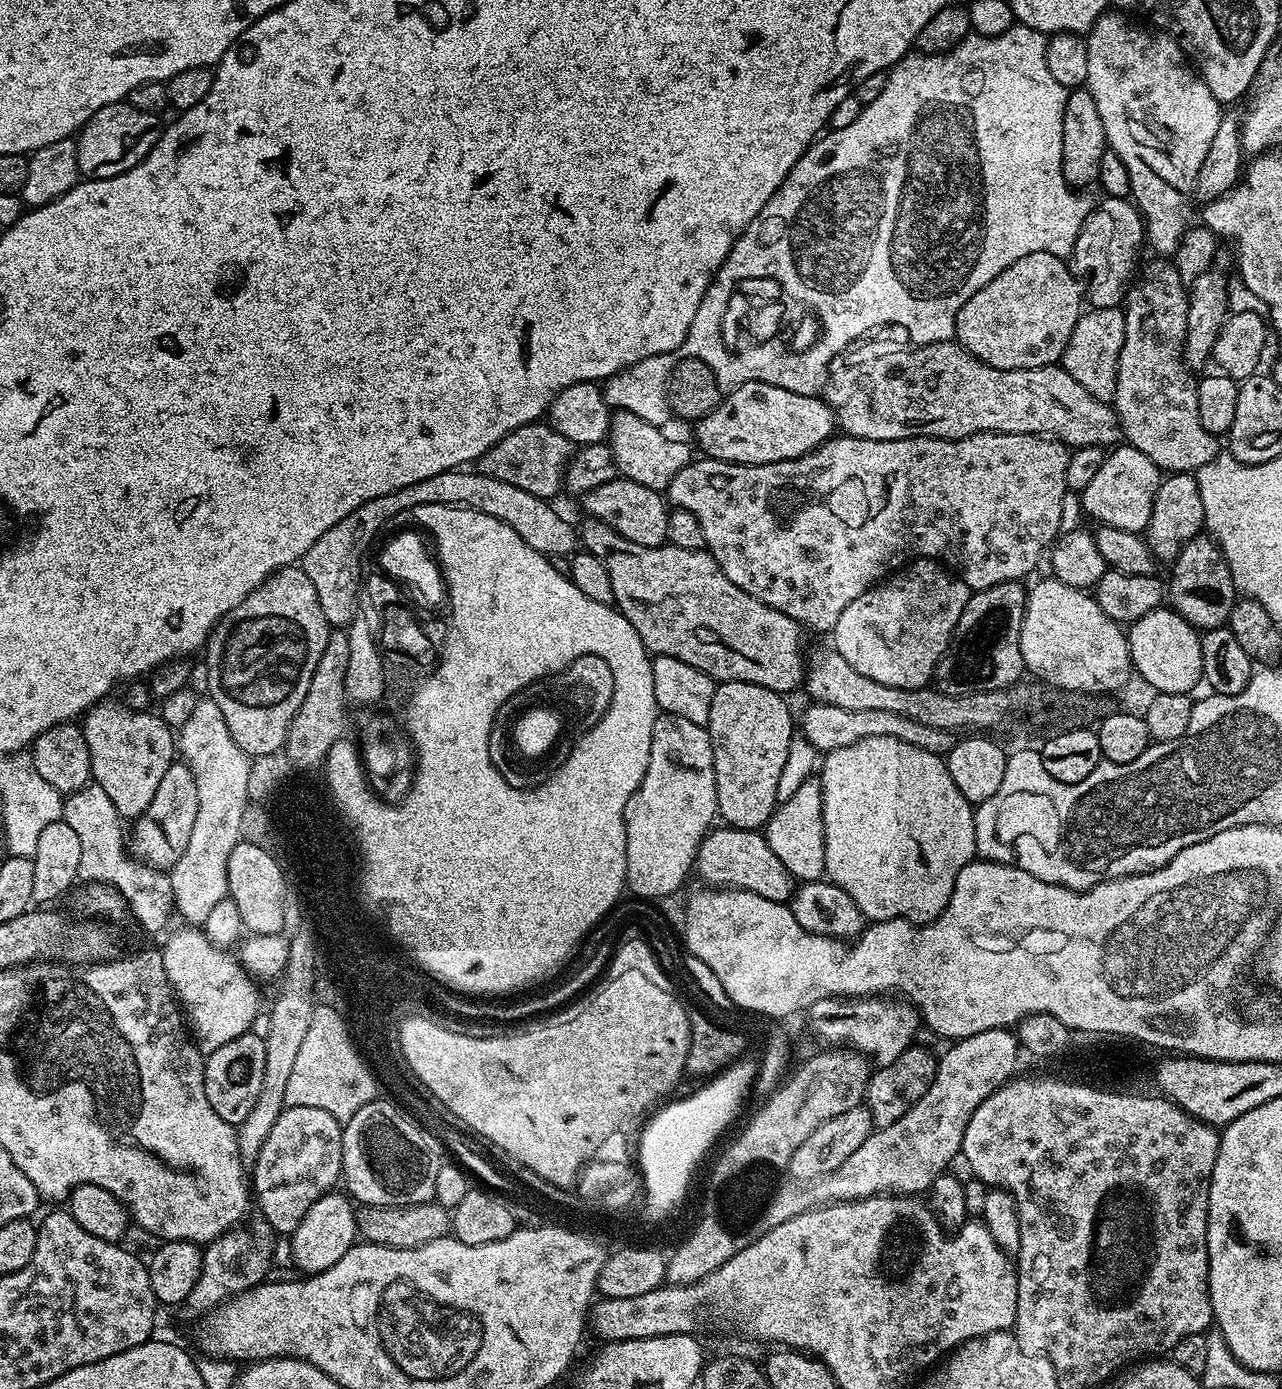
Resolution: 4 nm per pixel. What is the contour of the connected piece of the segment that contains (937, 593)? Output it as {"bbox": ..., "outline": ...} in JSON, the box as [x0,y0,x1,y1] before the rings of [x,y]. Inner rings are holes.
{"bbox":[830,558,970,688],"outline":[[[916,558],[904,567],[908,566],[854,598],[854,602],[842,610],[838,622],[832,627],[830,639],[831,647],[842,654],[842,658],[846,658],[846,662],[850,662],[858,674],[866,674],[866,678],[874,678],[874,682],[882,682],[882,686],[922,688],[933,679],[936,666],[948,649],[952,631],[954,626],[958,626],[958,618],[962,618],[970,590],[966,582],[935,560]]]}

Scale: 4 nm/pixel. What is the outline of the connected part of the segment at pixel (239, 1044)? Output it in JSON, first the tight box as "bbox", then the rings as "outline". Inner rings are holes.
{"bbox":[204,1030,266,1126],"outline":[[[252,1030],[243,1032],[238,1038],[226,1042],[222,1046],[218,1046],[218,1050],[207,1053],[204,1062],[206,1098],[210,1102],[210,1106],[214,1106],[214,1114],[218,1114],[218,1118],[230,1122],[233,1126],[241,1124],[250,1110],[253,1109],[254,1102],[258,1099],[259,1090],[262,1088],[262,1074],[266,1063],[265,1037],[260,1034],[255,1036],[254,1033],[255,1031]]]}

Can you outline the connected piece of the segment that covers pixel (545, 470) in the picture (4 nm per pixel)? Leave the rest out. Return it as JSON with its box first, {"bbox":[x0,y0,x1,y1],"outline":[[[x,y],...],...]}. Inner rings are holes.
{"bbox":[474,422,574,501],"outline":[[[537,422],[506,434],[475,461],[474,468],[484,476],[498,478],[498,482],[510,482],[510,486],[518,486],[518,490],[526,490],[526,494],[551,501],[552,496],[562,492],[564,470],[573,455],[574,445],[558,434],[551,423]]]}

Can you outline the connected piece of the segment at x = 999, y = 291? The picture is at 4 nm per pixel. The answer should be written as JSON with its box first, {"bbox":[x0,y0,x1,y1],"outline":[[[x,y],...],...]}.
{"bbox":[956,252,1082,370],"outline":[[[1049,252],[1018,258],[958,310],[956,335],[961,348],[1002,370],[1041,368],[1057,363],[1082,314],[1079,282],[1063,259]]]}

